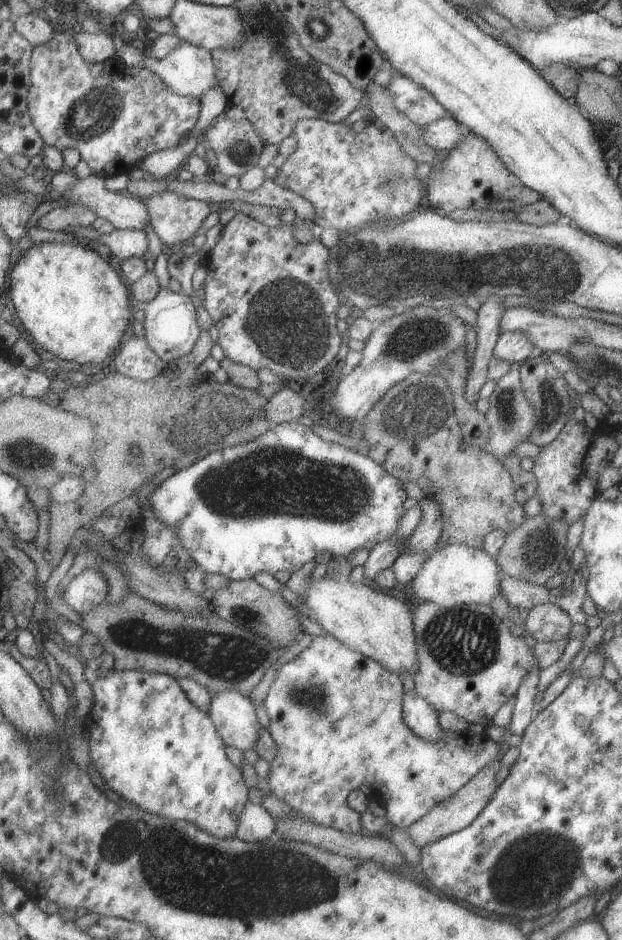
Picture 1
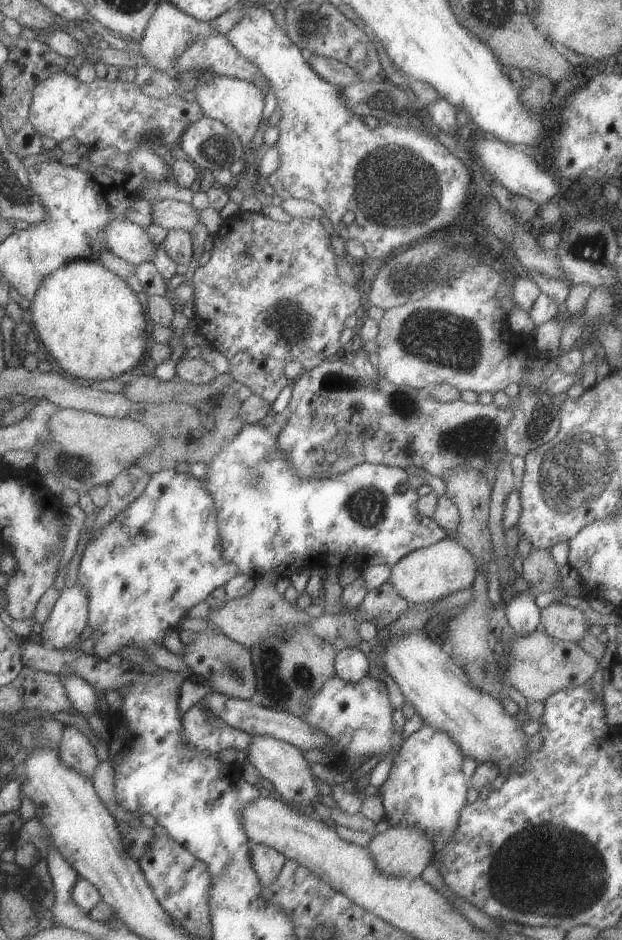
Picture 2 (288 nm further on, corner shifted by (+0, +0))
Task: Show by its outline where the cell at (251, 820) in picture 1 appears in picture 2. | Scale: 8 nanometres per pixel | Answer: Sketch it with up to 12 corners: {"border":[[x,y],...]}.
{"border":[[251,842],[251,864],[261,886],[289,862],[265,844]]}

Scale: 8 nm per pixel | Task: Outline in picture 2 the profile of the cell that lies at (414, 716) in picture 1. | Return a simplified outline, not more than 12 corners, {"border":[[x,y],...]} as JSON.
{"border":[[423,722],[379,788],[391,826],[439,850],[467,804],[463,754]]}

